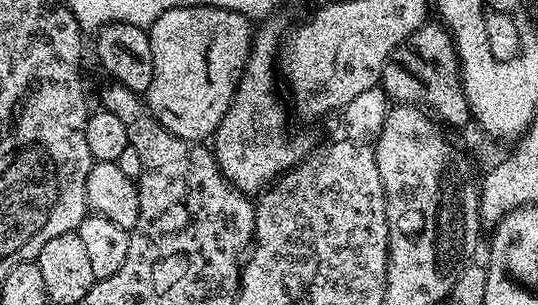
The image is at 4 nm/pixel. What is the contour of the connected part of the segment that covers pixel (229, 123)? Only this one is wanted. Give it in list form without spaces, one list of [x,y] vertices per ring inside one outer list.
[[[263,23],[259,27],[263,28],[253,33],[250,41],[250,56],[246,59],[242,78],[234,90],[234,101],[230,103],[230,109],[224,114],[212,137],[212,151],[226,180],[247,194],[261,193],[267,185],[278,180],[283,173],[289,172],[294,165],[301,164],[312,148],[308,137],[289,136],[286,133],[286,112],[278,101],[277,90],[274,89],[274,64],[276,68],[276,57],[280,52],[280,36],[278,40],[278,28],[270,23]]]

